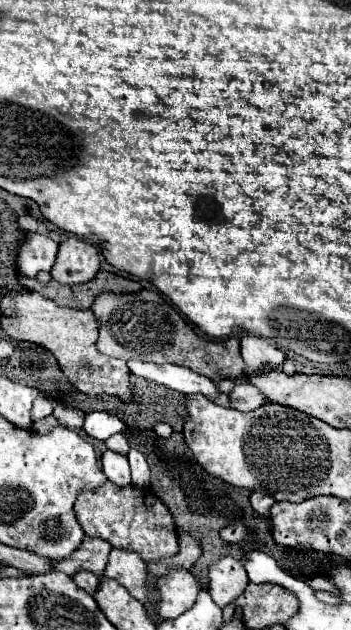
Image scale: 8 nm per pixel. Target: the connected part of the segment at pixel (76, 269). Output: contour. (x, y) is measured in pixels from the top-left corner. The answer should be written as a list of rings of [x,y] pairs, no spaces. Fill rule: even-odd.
[[[70,237],[60,243],[58,257],[50,275],[54,281],[76,285],[92,281],[98,269],[100,269],[100,257],[96,247],[78,237]]]

